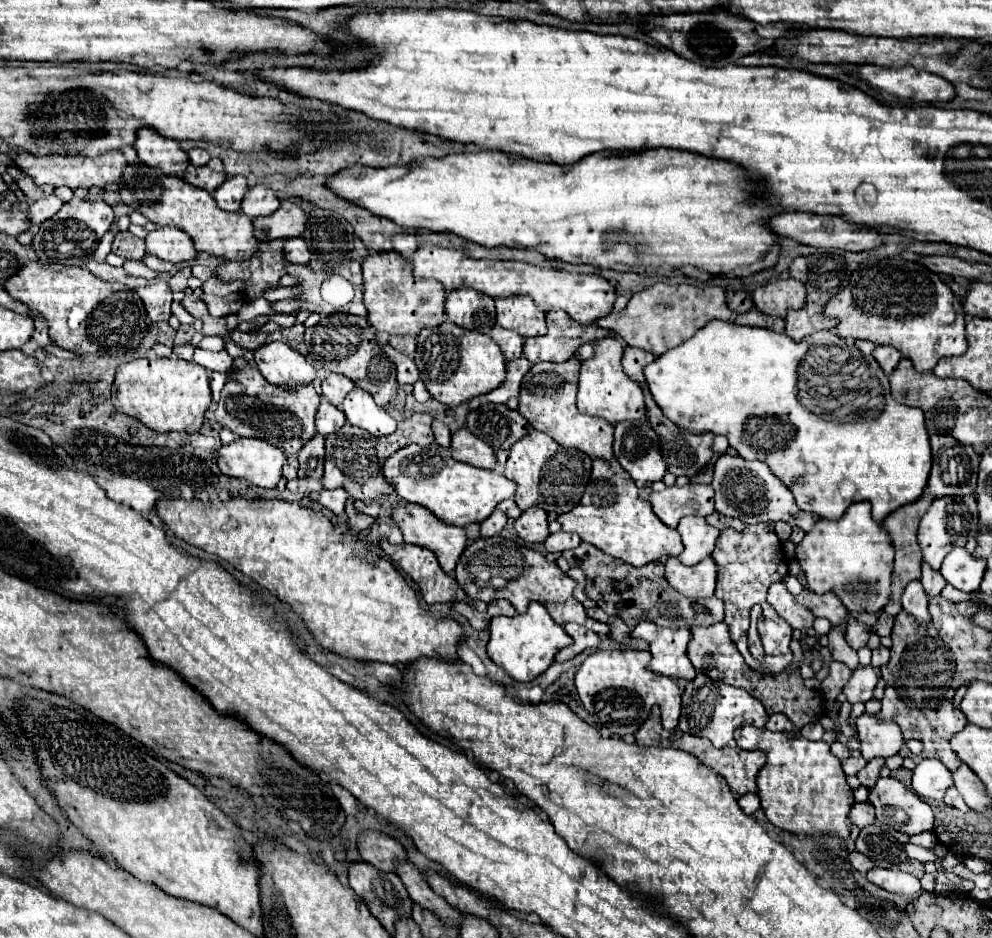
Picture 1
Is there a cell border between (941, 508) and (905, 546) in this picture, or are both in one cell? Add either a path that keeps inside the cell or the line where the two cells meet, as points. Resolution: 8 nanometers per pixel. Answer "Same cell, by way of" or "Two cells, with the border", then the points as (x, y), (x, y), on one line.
Two cells, with the border (923, 561), (921, 548), (917, 541), (917, 533), (920, 522), (924, 514), (930, 509), (935, 497)

